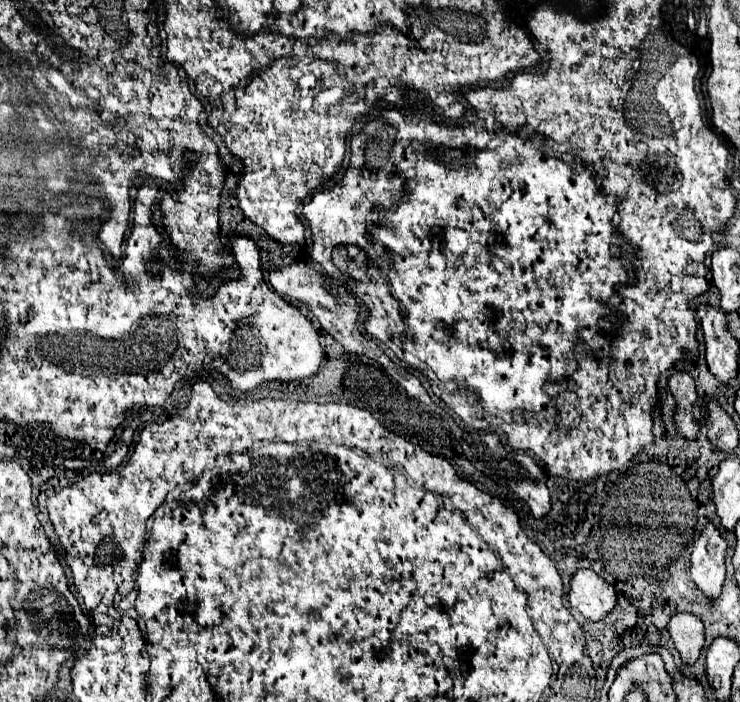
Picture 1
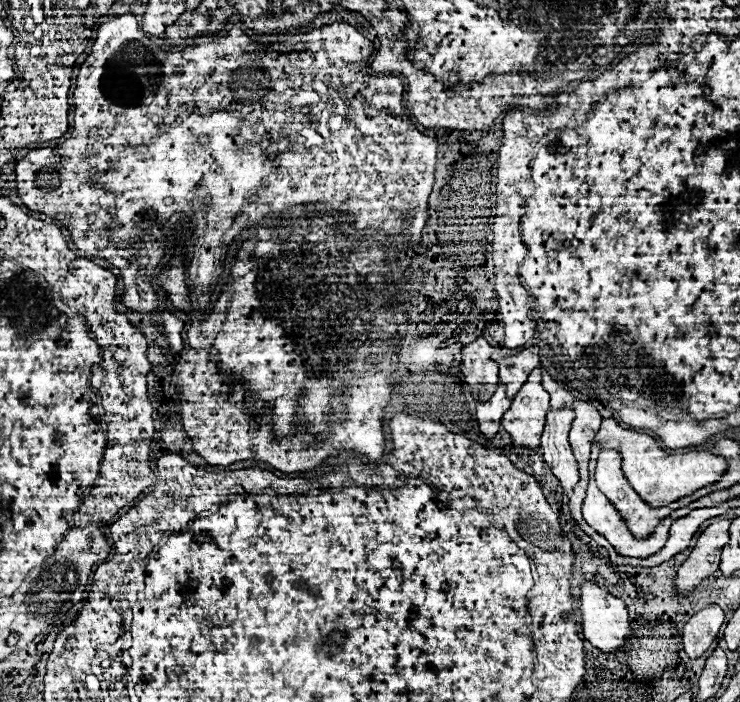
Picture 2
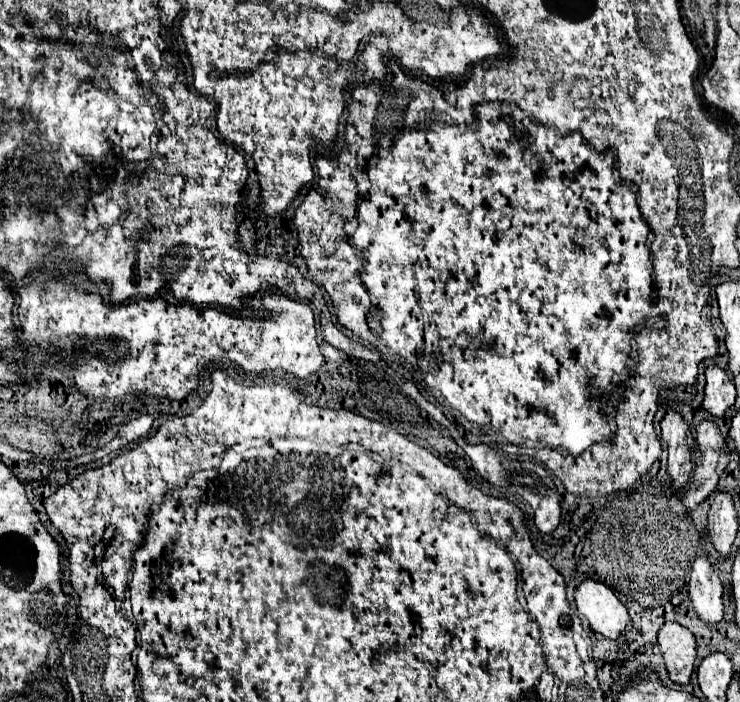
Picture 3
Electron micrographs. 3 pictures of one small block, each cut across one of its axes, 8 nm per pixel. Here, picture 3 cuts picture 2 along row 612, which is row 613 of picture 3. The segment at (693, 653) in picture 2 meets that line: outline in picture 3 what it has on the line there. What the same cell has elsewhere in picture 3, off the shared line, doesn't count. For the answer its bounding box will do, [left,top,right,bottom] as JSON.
[688,556,724,624]

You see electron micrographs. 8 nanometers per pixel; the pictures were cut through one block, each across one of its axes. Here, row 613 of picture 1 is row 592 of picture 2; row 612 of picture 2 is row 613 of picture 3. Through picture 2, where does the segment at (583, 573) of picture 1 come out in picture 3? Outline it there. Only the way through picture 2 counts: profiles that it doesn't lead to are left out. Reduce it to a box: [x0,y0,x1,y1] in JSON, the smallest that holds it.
[574,580,632,640]

